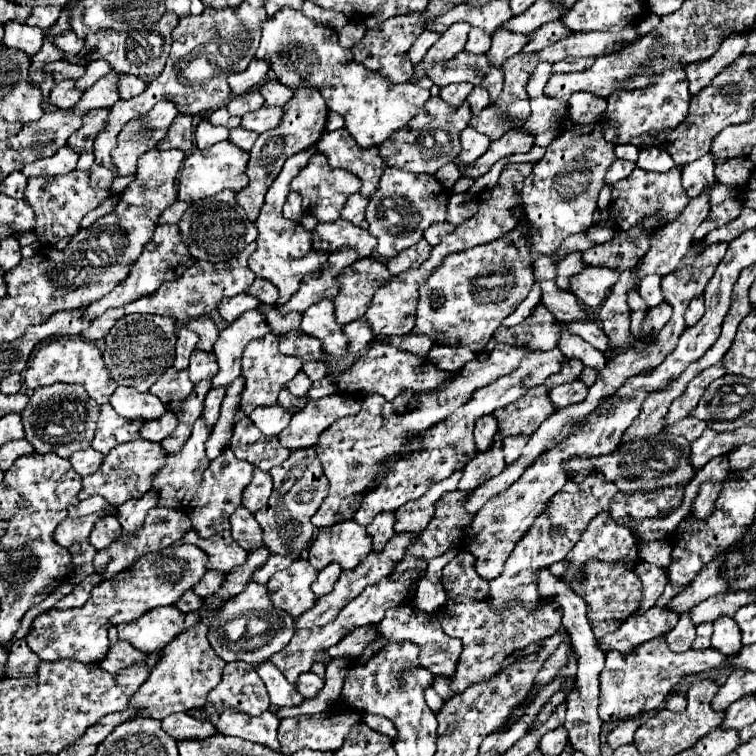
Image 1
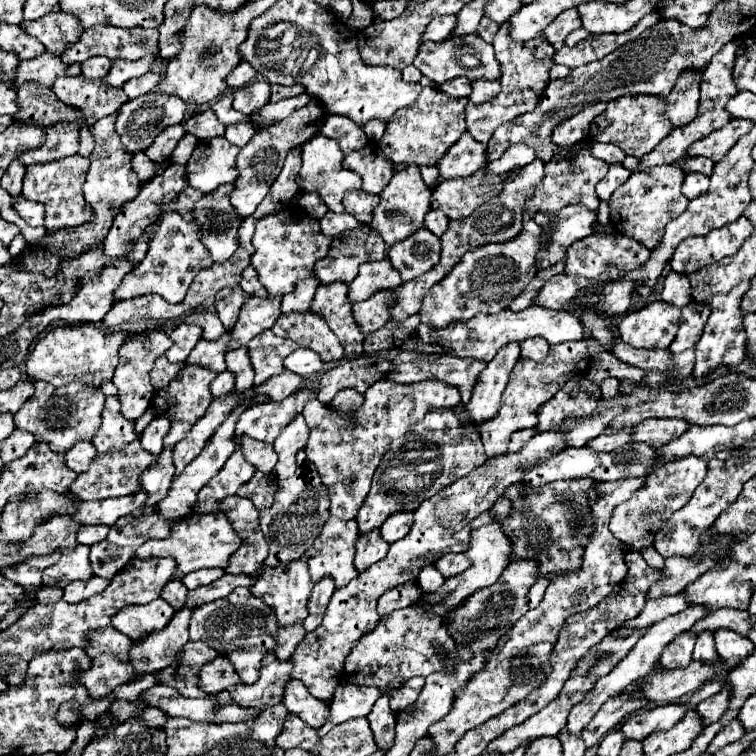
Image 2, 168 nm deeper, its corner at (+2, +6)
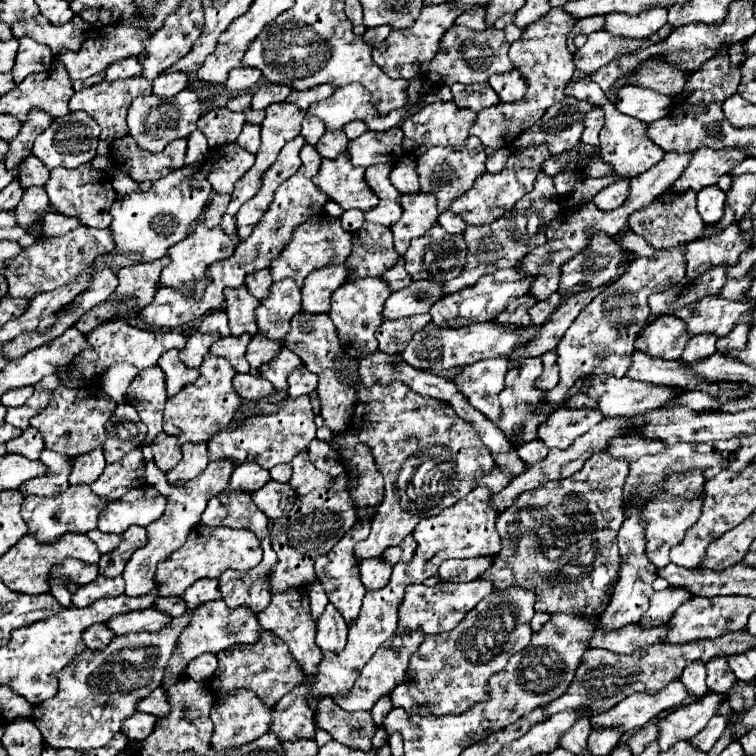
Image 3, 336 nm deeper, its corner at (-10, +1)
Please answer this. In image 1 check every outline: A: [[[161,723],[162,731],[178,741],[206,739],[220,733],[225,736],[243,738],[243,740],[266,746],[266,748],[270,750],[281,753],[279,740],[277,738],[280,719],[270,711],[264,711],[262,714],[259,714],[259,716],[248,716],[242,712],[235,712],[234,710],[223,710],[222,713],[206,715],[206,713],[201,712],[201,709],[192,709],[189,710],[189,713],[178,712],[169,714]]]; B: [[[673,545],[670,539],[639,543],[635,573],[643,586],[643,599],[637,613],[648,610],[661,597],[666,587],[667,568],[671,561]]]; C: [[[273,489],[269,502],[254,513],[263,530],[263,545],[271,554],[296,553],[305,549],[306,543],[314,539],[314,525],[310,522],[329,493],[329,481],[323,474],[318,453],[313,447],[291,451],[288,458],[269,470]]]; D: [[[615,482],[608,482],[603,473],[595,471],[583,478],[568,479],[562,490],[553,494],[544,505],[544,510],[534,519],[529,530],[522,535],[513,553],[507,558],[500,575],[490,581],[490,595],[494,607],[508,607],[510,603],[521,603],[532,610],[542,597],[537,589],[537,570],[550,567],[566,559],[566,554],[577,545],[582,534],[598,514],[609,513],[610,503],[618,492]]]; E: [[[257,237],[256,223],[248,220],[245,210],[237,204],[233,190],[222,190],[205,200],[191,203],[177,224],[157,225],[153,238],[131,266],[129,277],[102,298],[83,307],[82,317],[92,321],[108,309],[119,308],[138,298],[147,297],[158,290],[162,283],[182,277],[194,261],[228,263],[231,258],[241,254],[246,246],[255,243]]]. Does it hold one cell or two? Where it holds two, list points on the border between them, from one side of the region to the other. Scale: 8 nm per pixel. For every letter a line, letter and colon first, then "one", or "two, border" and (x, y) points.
A: two, border (189, 712), (199, 719), (209, 721), (219, 732)
B: two, border (639, 561), (643, 560), (654, 563), (665, 570)
C: one
D: one
E: two, border (177, 224), (180, 239), (195, 260)

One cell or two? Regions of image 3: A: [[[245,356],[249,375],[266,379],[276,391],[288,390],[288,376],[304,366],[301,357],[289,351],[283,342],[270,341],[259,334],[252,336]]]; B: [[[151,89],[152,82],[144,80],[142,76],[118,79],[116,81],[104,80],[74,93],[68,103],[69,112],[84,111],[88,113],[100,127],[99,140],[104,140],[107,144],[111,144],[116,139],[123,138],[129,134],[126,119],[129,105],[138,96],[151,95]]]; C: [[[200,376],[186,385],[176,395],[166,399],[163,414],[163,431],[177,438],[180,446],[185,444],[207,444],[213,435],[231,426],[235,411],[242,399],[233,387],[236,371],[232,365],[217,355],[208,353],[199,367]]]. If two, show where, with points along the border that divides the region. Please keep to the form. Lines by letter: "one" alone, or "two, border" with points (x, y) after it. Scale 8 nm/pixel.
A: two, border (283, 346), (270, 360), (264, 362), (259, 367), (263, 377)
B: one
C: one

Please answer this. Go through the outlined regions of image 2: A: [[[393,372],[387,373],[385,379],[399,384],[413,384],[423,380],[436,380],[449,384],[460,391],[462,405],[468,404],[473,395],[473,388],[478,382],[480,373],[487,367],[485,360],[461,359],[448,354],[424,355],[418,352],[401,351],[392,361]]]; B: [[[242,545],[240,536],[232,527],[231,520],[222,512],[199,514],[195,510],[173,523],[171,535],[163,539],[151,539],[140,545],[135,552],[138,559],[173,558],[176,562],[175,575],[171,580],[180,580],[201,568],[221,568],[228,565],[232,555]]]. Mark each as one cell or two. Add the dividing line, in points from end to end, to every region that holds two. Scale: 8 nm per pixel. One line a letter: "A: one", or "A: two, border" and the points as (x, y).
A: one
B: one

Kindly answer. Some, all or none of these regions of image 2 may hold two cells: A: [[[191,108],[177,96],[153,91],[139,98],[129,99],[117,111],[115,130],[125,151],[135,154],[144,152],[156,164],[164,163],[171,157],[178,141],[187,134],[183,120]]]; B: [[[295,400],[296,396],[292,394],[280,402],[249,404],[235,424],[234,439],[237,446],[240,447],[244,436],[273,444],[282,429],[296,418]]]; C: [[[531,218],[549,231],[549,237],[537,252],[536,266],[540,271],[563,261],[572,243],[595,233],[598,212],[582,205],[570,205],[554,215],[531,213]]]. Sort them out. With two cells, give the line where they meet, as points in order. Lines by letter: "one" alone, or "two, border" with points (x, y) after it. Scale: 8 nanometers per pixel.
A: two, border (182, 123), (168, 125), (143, 151)
B: one
C: one

